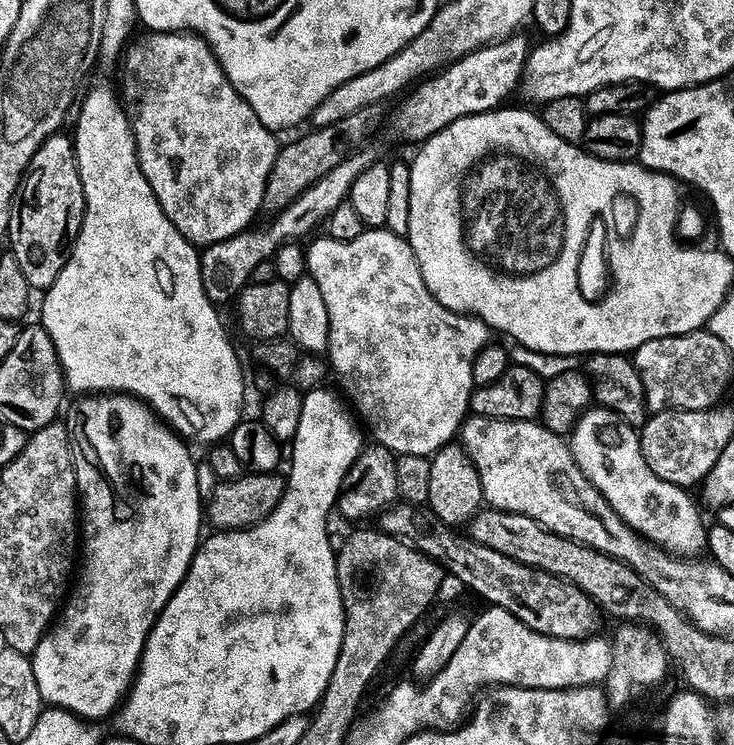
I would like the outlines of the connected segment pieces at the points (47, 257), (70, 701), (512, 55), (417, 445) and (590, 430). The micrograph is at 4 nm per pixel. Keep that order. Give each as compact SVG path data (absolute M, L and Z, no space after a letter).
M57 134L34 154L24 177L18 215L8 227L11 255L18 258L18 266L22 266L22 274L26 274L26 282L33 290L47 290L58 282L58 274L68 264L83 225L84 187L76 150L69 137L67 140L64 134Z
M88 394L77 400L80 401L73 406L72 413L68 417L66 416L66 423L72 439L74 462L76 463L78 504L82 509L82 568L84 564L84 573L81 576L79 573L74 591L67 597L54 627L44 637L38 650L32 653L31 660L34 675L41 690L41 698L45 705L64 708L67 712L79 716L81 720L100 722L96 720L104 720L107 716L108 719L115 717L128 693L132 690L132 681L136 679L136 673L140 670L140 659L144 656L146 642L150 638L162 610L166 610L170 598L182 586L192 565L192 560L196 557L196 552L201 546L200 527L205 527L206 524L206 508L202 503L198 486L198 474L201 469L196 465L195 458L192 457L191 450L193 451L193 449L181 437L177 436L171 427L161 420L143 400L137 400L135 396L127 394Z
M517 34L488 48L479 48L421 83L411 93L413 96L397 110L392 120L393 130L415 146L420 146L462 118L505 107L511 101L508 99L521 87L524 68L528 65L530 44L522 37Z
M365 230L354 242L338 242L331 238L323 239L313 239L311 241L313 244L307 245L308 275L312 276L315 282L318 282L326 300L326 307L329 310L332 332L329 334L327 355L332 356L330 368L333 373L336 371L336 376L340 379L341 386L344 387L345 393L343 392L343 395L350 401L351 407L358 413L359 419L363 421L366 428L366 423L368 423L369 429L367 428L367 431L370 436L370 431L372 431L373 438L371 436L371 439L377 445L388 448L389 451L396 453L397 457L426 456L431 458L435 456L437 452L453 443L461 435L464 421L470 415L474 391L474 358L478 358L478 354L482 354L482 350L488 347L490 343L488 325L477 320L474 316L455 312L446 306L442 306L442 302L438 302L438 298L434 298L434 294L430 294L430 290L422 278L418 258L405 237L395 236L394 233L387 230Z
M601 406L588 409L581 416L568 441L572 457L578 462L582 474L586 474L586 478L600 491L602 498L606 498L606 502L614 506L618 518L622 518L622 522L626 522L640 537L681 558L699 557L699 552L703 553L707 549L708 528L700 517L701 505L695 500L696 505L687 496L689 493L685 489L658 478L658 474L650 470L646 454L642 452L639 431L626 423L617 413Z

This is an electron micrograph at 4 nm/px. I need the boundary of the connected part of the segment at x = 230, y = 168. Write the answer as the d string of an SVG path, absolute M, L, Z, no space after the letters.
M148 32L141 40L136 38L129 43L122 57L123 64L124 92L122 91L122 100L132 121L142 174L146 174L146 182L150 182L150 190L154 190L154 198L158 198L166 218L170 218L170 222L174 222L176 229L190 243L197 246L226 242L230 238L248 231L257 223L256 215L261 215L267 180L270 178L271 171L274 170L274 162L280 157L282 144L281 141L276 141L279 140L277 133L271 132L266 126L262 126L262 122L258 122L258 114L254 114L254 110L250 110L250 102L246 102L246 98L242 98L242 94L238 94L238 90L234 90L234 86L226 78L218 58L212 53L211 46L204 41L202 36L191 32Z

